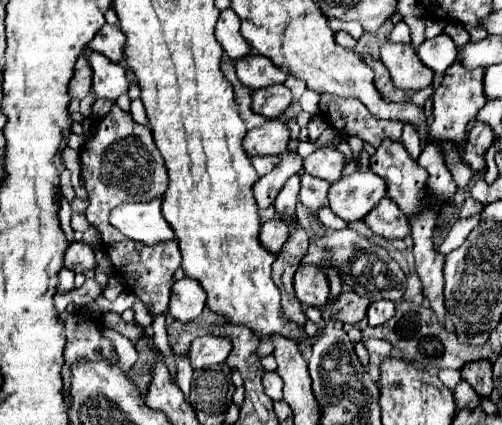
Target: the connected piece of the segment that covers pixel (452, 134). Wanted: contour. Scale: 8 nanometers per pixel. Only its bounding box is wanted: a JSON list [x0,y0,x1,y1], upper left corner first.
[430,60,486,142]

